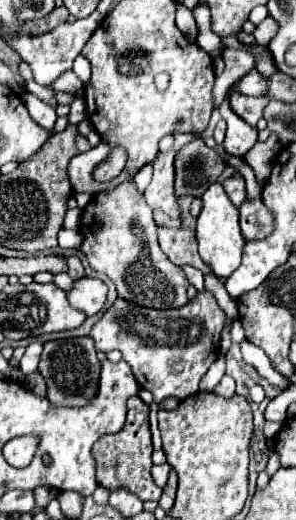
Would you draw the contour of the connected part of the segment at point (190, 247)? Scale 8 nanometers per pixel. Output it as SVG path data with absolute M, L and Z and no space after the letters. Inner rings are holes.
M158 226L158 242L162 252L168 256L170 262L176 266L190 264L198 268L202 274L212 274L210 268L200 260L198 250L196 250L196 232L180 226L180 228L168 228L168 226Z

